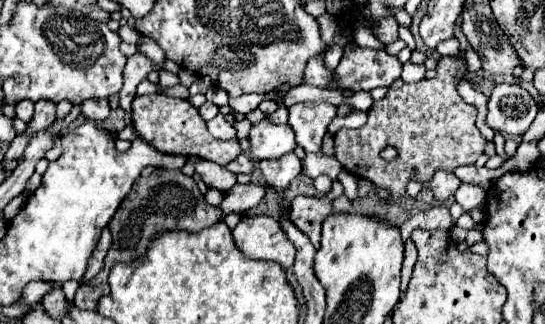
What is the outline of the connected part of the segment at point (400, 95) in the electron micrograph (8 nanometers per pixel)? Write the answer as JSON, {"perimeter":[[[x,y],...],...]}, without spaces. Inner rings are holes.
{"perimeter":[[[440,58],[432,80],[424,78],[416,84],[404,84],[398,90],[390,88],[386,98],[372,104],[368,122],[362,128],[340,128],[334,134],[336,160],[346,172],[388,188],[392,198],[406,196],[406,184],[410,182],[412,170],[416,172],[414,180],[428,186],[434,172],[440,168],[454,172],[458,166],[474,164],[484,152],[486,140],[476,128],[476,108],[466,104],[456,92],[456,82],[464,78],[464,74],[458,58]],[[386,146],[398,150],[396,160],[388,162],[380,156]]]}

